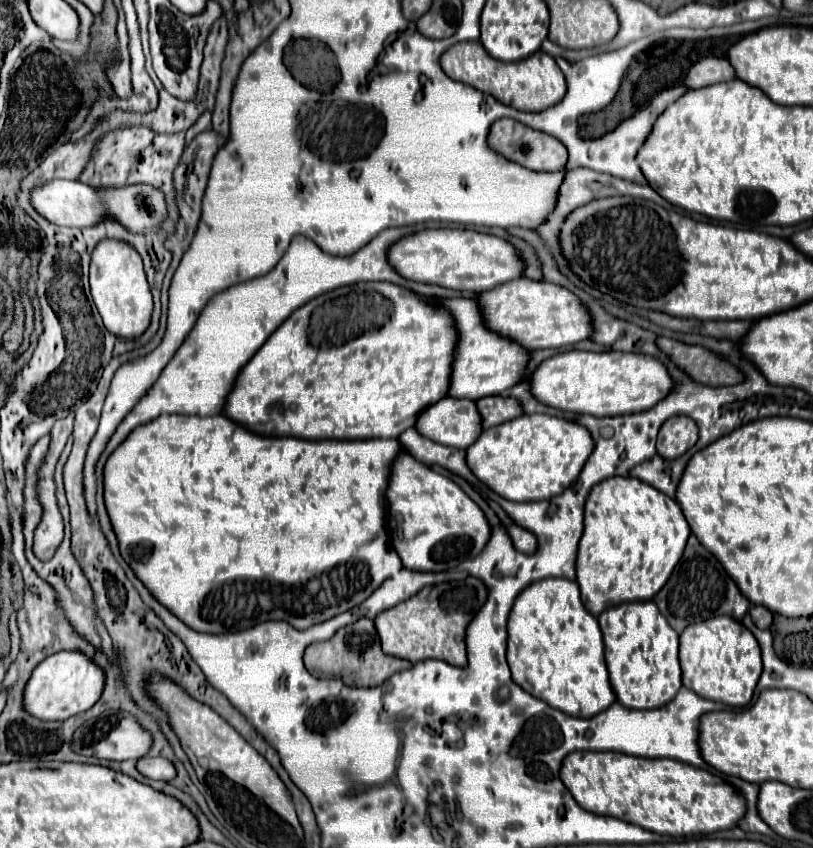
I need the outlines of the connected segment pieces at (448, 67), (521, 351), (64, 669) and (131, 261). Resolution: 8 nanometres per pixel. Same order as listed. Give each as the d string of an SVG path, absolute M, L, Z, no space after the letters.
M458 42L450 46L440 58L442 70L452 76L452 80L460 80L464 84L474 86L480 92L492 94L506 106L514 106L524 112L542 112L554 104L558 104L566 96L566 78L558 68L556 60L538 50L526 60L520 62L500 62L492 58L480 42Z
M442 298L440 304L446 310L450 310L460 332L460 344L452 366L448 396L480 400L484 396L502 394L504 390L522 382L530 362L530 350L518 346L514 340L508 340L506 336L500 336L498 332L490 332L490 328L484 324L478 298Z
M76 650L56 652L34 668L32 678L28 680L24 690L24 708L40 720L66 720L74 714L92 708L100 700L104 684L106 684L104 670L84 652Z
M102 240L92 254L90 288L104 326L116 338L136 340L148 330L152 318L152 294L142 270L142 258L132 246L118 240Z

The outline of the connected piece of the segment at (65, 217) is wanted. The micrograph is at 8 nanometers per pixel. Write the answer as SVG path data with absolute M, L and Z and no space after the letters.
M52 180L32 192L32 206L56 226L90 228L106 218L124 224L130 232L156 232L168 218L166 196L150 184L128 184L124 188L92 188L78 180Z

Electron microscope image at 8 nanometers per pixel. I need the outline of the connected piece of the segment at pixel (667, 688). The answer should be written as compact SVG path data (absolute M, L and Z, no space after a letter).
M652 600L646 602L628 602L618 604L608 610L604 610L598 616L602 634L604 634L604 650L606 650L606 666L610 672L610 684L616 692L616 698L620 704L628 708L648 710L648 708L660 708L668 704L676 692L682 686L680 678L680 664L678 664L678 634L670 628L670 624L660 616L660 610Z

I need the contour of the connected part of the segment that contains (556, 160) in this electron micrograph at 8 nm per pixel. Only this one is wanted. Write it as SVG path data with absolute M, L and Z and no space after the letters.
M502 118L502 120L494 122L492 128L490 128L488 142L490 142L492 150L496 150L498 154L504 154L508 160L518 162L520 166L530 168L530 170L560 172L560 170L566 168L566 162L568 162L566 146L558 138L554 138L554 136L546 134L546 132L534 130L530 126L524 126L518 120L512 120L512 118Z

